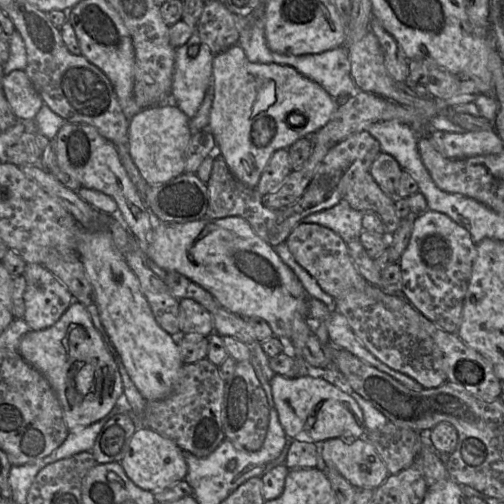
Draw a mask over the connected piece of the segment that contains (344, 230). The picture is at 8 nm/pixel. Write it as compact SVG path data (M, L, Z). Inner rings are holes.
M342 199L330 209L306 216L301 223L318 224L330 228L348 243L360 238L364 230L363 216L363 212L353 209L346 200Z

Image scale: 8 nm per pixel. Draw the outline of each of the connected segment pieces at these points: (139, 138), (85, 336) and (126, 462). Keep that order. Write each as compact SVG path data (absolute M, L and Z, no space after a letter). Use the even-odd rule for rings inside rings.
M175 105L145 108L130 120L129 154L148 185L163 184L185 172L185 152L192 135L189 120Z
M74 300L61 318L51 327L25 334L18 346L18 353L47 379L53 388L63 411L69 430L87 427L101 420L123 397L123 383L117 364L102 336L94 327L87 309Z
M138 427L119 462L128 478L139 488L155 492L185 479L187 463L183 451L172 440L146 427Z

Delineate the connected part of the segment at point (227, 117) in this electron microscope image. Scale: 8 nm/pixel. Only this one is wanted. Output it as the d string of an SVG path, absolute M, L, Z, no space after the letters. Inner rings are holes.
M235 44L226 49L225 51L214 55L212 63L212 88L213 103L212 108L210 110L208 126L206 129L208 129L210 133L213 135L216 143L216 149L218 150L218 154L224 158L230 172L234 175L236 179L238 179L240 182L251 188L257 187L260 177L275 151L279 149L288 149L292 144L296 143L299 139L307 138L307 136L312 136L313 134L315 134L318 130L323 128L330 121L331 117L333 116L333 114L339 106L337 100L331 97L323 87L300 74L295 68L280 64L252 63L247 59L243 49L238 44ZM293 113L299 114L299 116L297 116L296 118L306 118L306 124L298 125L295 123L291 123L290 116Z

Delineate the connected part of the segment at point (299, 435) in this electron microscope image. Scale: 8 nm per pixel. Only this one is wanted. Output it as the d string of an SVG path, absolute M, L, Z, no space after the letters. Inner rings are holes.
M275 374L267 379L271 386L274 408L289 439L320 445L327 439L363 438L367 433L364 416L355 399L326 380L311 375L287 378Z

